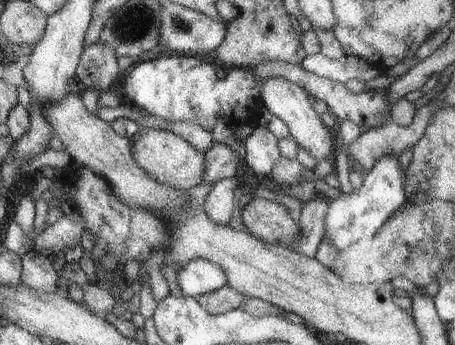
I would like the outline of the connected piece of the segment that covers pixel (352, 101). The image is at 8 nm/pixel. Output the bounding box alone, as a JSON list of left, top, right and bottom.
[249,60,386,131]

